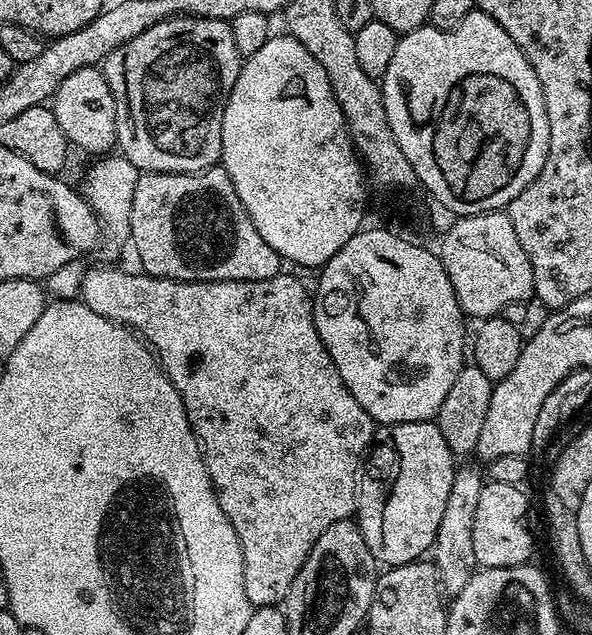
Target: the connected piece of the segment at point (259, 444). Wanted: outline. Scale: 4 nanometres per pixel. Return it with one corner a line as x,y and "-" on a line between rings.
88,268
80,283
79,299
94,314
102,314
102,318
110,318
125,328
132,329
153,352
170,378
174,390
182,398
186,406
188,420
192,423
192,432
200,441
200,453
204,456
204,465
216,488
216,497
230,522
234,526
234,534
238,534
238,542
242,546
244,559
244,585
246,598
250,598
253,609
271,608
279,605
286,598
298,570
306,562
314,542
334,522
349,519
355,513
358,499
358,477
362,472
362,461
374,440
374,421
362,406
358,406
358,398
346,390
346,382
342,382
342,374
338,374
338,366
334,366
334,358
326,350
322,338
314,322
314,296
300,280
281,274
265,280
171,280
150,276
143,270
123,272
120,268

